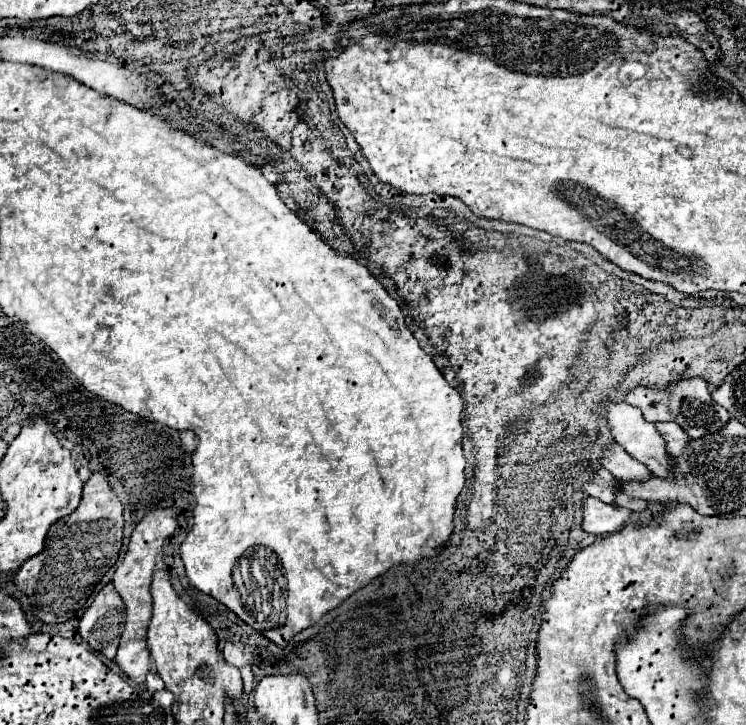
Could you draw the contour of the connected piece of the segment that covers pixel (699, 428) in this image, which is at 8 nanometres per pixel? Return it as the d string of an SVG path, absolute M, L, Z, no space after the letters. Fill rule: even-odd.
M702 377L682 379L674 383L672 387L668 387L668 391L652 391L646 387L636 387L634 391L626 395L626 403L638 407L642 415L646 417L646 421L678 423L690 435L690 439L700 439L706 433L716 433L718 429L722 429L722 425L726 425L726 421L730 421L728 411L722 409L720 405L714 405L710 391L708 391L708 383Z

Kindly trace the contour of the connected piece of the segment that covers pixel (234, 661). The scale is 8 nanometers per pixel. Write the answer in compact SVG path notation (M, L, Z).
M226 641L224 643L222 652L226 661L228 661L228 663L234 665L239 669L247 663L247 661L244 658L242 649L240 649L240 647L236 646L230 641Z

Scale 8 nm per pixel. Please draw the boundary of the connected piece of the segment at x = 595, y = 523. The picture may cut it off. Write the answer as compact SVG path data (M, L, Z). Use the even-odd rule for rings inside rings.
M586 497L582 529L594 535L614 533L620 527L624 527L624 523L628 523L630 517L632 517L630 509L618 505L606 505L594 497Z

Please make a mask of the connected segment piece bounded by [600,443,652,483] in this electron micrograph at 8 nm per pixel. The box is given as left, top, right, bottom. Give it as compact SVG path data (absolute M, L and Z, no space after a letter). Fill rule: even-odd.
M616 443L604 451L600 463L604 465L604 469L608 469L620 481L640 481L642 483L642 481L648 481L652 477L650 469L646 469L646 465L642 465L638 459L630 457Z

